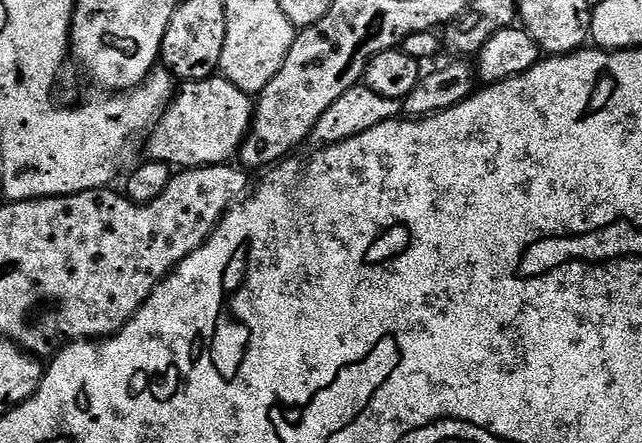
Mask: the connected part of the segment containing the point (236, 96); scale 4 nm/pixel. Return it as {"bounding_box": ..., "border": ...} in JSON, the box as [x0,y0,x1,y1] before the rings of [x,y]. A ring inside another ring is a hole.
{"bounding_box":[147,75,253,170],"border":[[[223,75],[181,83],[164,113],[147,133],[147,155],[171,164],[176,170],[227,164],[239,153],[240,145],[248,137],[253,111],[253,97],[232,85]]]}

